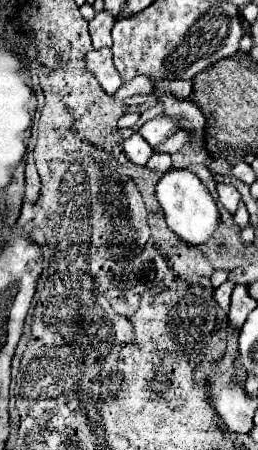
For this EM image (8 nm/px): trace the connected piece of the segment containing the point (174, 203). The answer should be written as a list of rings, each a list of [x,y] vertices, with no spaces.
[[[170,169],[168,173],[164,173],[164,177],[156,183],[156,199],[164,209],[170,231],[174,231],[180,239],[184,239],[190,245],[200,245],[208,241],[218,229],[220,213],[216,203],[208,189],[200,183],[200,179],[188,169]]]

